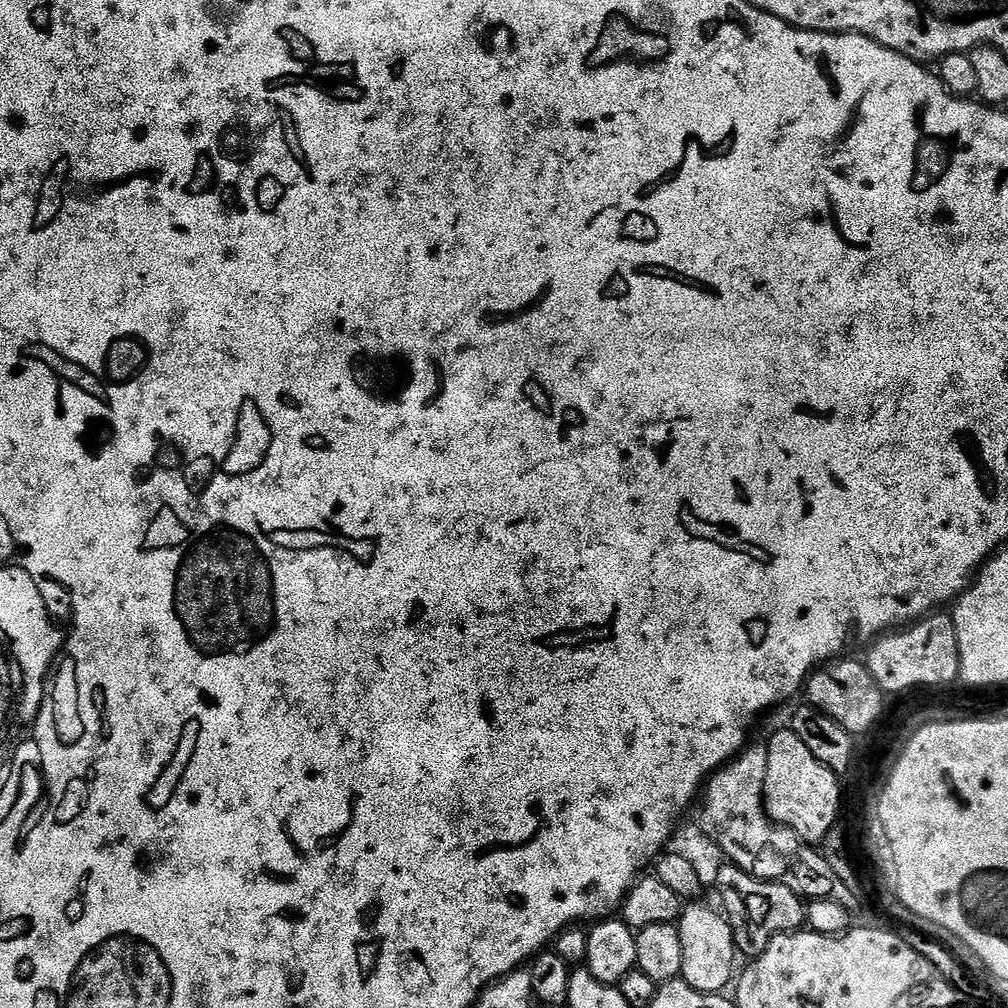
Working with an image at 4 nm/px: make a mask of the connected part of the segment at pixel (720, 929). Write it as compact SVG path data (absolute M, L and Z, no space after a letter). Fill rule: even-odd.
M692 902L681 911L678 927L682 934L682 970L680 976L694 990L720 994L724 987L731 985L737 971L735 933L729 921L719 911L707 908L701 902ZM736 968L736 969L735 969ZM732 971L733 976L732 976Z

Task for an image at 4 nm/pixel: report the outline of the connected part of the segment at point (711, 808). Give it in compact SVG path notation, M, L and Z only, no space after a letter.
M754 740L735 759L729 761L716 773L713 773L702 790L700 802L702 808L698 827L703 835L716 843L721 853L732 864L744 871L749 871L757 879L777 881L787 875L792 864L790 858L802 847L802 841L792 830L773 824L768 817L764 808L764 788L768 765L769 748L767 741L755 742Z

